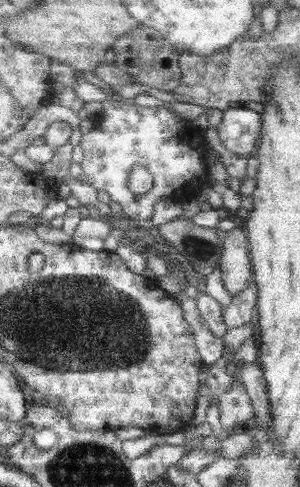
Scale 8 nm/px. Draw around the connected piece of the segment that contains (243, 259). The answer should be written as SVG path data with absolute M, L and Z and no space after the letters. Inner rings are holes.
M240 227L227 232L221 266L225 288L231 292L233 298L251 287L254 265L250 236Z

